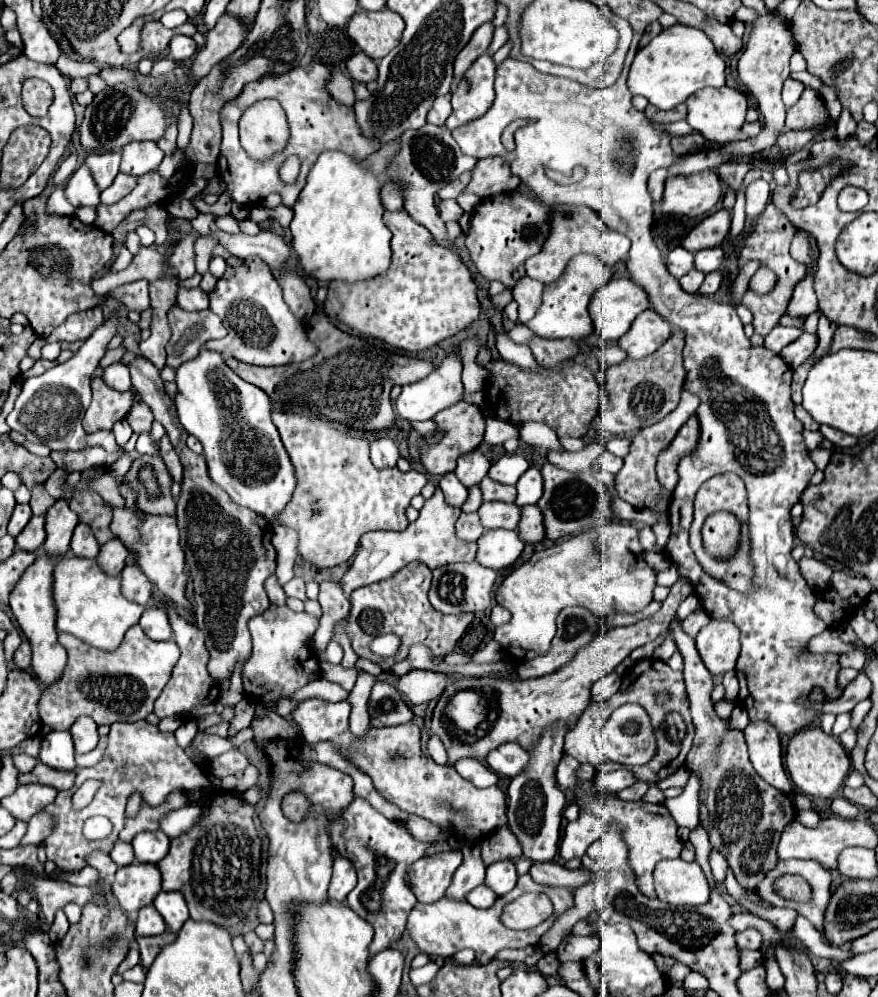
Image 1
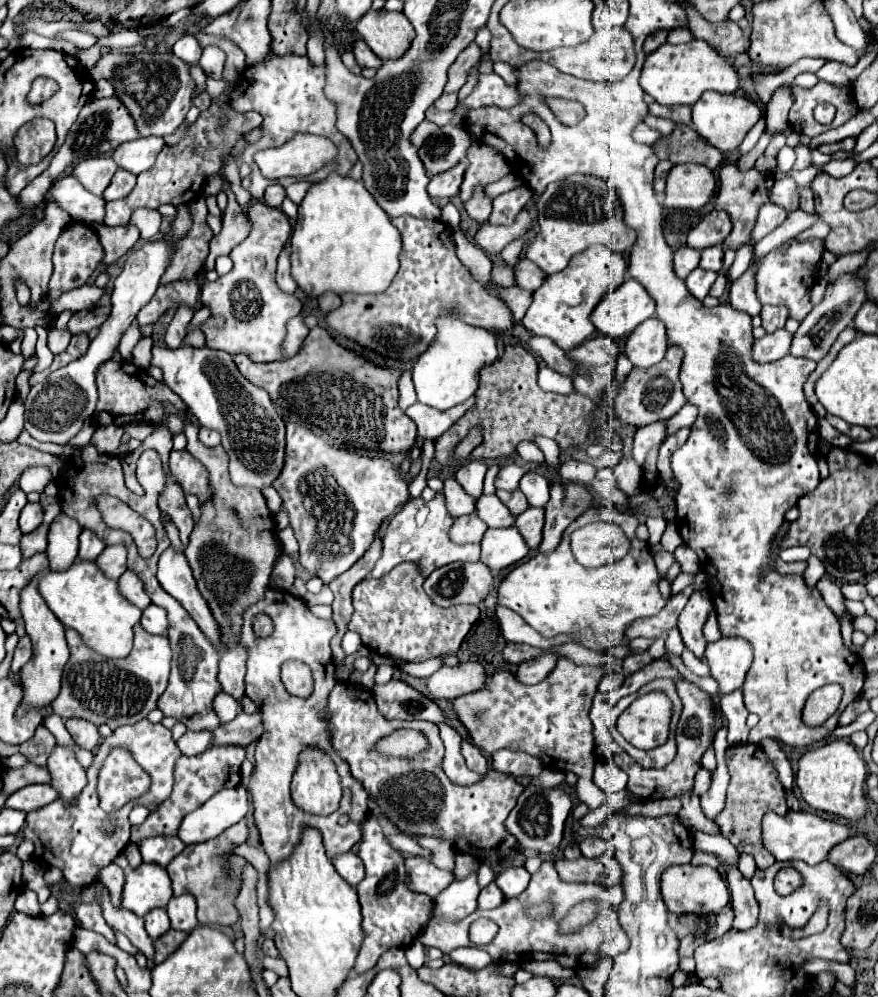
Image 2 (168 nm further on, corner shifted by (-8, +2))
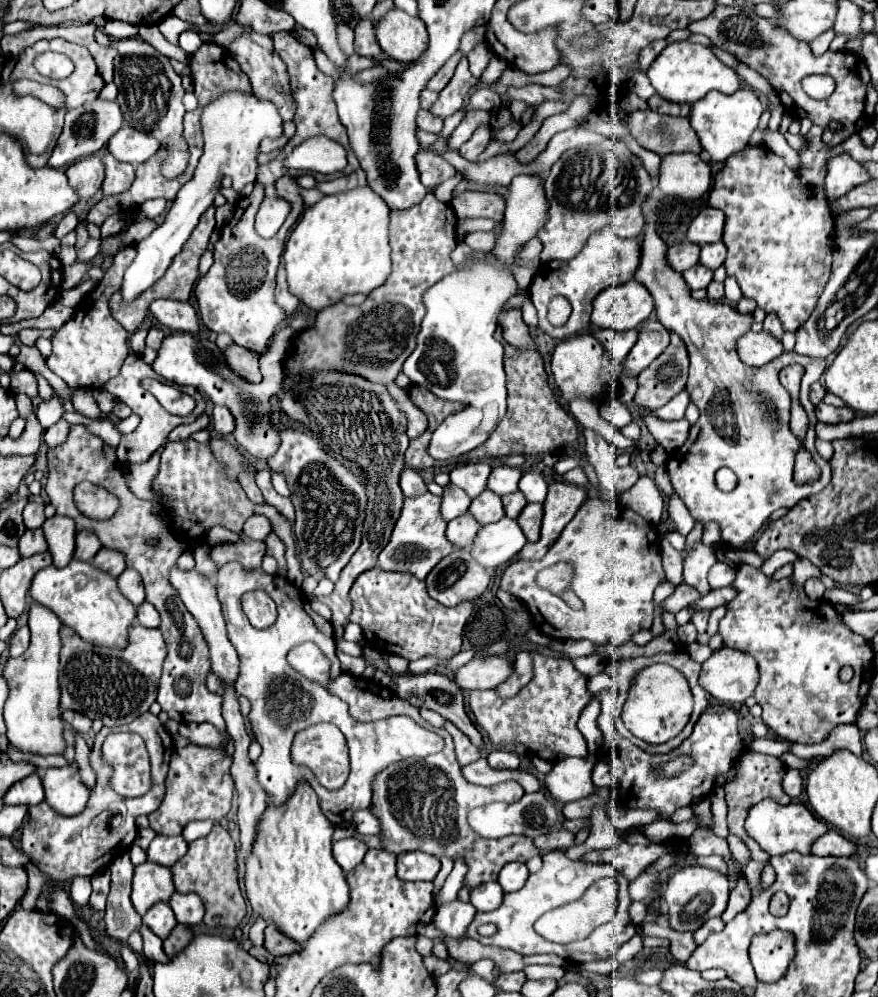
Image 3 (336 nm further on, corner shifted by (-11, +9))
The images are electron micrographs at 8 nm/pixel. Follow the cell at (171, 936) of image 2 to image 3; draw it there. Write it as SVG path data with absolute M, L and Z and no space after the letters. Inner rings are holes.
M177 924L171 934L163 940L163 950L169 958L173 958L177 952L181 952L193 938L193 932L189 926L183 926L183 924Z

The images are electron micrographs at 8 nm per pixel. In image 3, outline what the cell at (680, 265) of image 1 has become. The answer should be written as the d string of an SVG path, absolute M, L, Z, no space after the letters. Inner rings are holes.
M679 242L679 244L669 246L667 260L671 262L673 270L685 272L687 268L691 268L699 262L699 252L701 252L701 248L695 246L693 242Z

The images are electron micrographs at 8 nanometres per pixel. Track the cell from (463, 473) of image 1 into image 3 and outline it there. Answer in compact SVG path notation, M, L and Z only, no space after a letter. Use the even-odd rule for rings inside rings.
M487 462L459 464L451 470L451 482L463 488L471 498L475 498L487 488L489 472L491 472L491 466Z

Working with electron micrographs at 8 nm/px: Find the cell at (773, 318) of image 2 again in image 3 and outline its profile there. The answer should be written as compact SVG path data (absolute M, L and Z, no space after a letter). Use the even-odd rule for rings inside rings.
M767 314L765 322L763 322L763 330L767 330L767 332L775 334L777 338L781 338L783 336L783 326L779 324L779 316L777 314Z

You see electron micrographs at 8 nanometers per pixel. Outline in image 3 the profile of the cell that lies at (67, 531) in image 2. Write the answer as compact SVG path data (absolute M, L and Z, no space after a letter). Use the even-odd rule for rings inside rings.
M55 514L47 518L43 524L43 532L49 544L49 552L53 556L53 566L63 568L73 560L75 550L75 522L67 516Z

